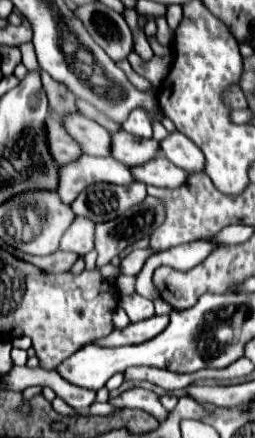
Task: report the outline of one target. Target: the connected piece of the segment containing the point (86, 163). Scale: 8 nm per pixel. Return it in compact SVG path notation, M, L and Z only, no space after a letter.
M81 154L77 162L69 166L61 166L61 182L59 182L59 196L65 204L71 204L81 190L95 182L109 182L109 184L131 184L135 178L131 176L129 166L113 160L113 158L97 158Z

